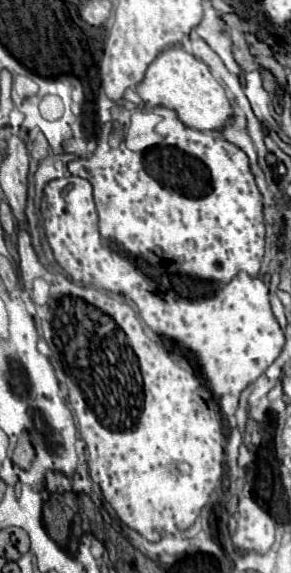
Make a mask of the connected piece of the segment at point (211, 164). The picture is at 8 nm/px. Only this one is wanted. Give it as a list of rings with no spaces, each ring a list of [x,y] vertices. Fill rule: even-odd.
[[[159,108],[159,114],[163,118],[163,130],[159,130],[163,142],[157,146],[159,154],[157,150],[153,150],[155,154],[137,154],[123,144],[111,148],[107,144],[107,128],[101,132],[97,148],[89,158],[79,156],[67,164],[73,176],[87,178],[93,184],[101,236],[107,242],[115,242],[131,256],[145,258],[153,266],[160,262],[169,274],[199,276],[221,284],[227,284],[241,270],[249,276],[257,276],[265,252],[265,218],[263,200],[245,152],[217,132],[197,132],[187,128],[169,108]]]

